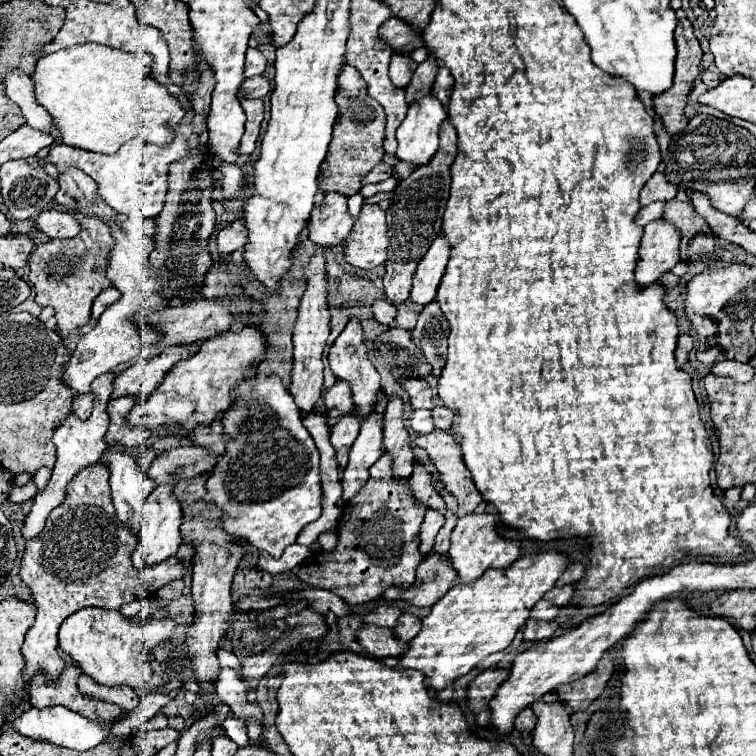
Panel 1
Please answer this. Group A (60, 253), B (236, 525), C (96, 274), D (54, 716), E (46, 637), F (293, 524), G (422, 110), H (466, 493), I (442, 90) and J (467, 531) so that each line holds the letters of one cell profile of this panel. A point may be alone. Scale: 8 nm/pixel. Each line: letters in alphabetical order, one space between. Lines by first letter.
A C
B F
D
E
G
H
I
J

